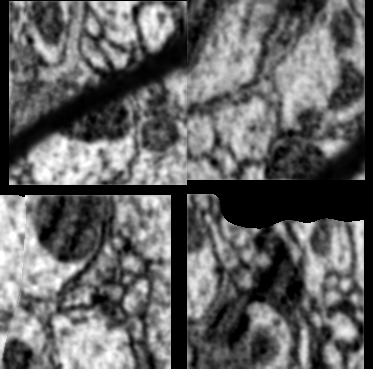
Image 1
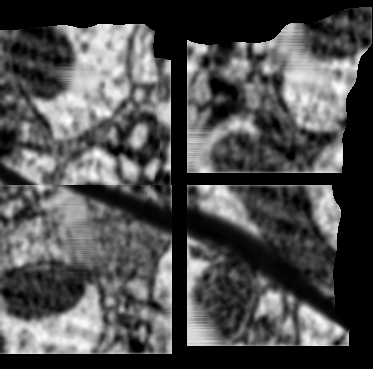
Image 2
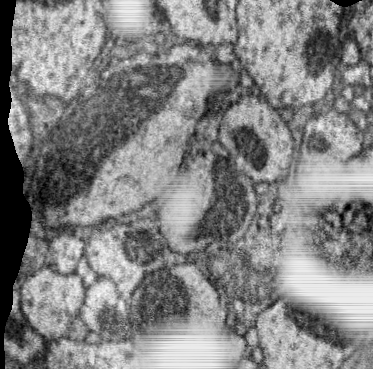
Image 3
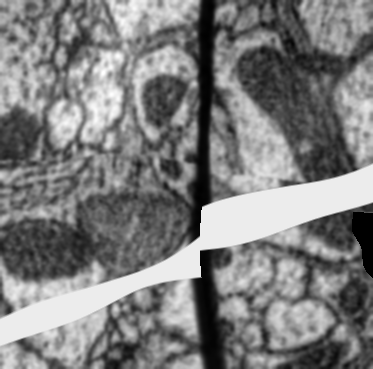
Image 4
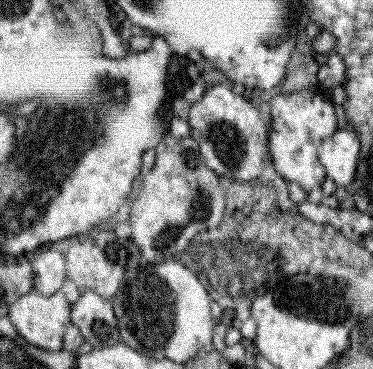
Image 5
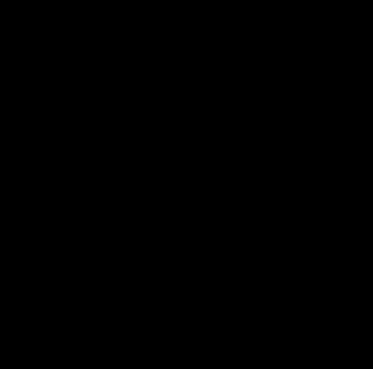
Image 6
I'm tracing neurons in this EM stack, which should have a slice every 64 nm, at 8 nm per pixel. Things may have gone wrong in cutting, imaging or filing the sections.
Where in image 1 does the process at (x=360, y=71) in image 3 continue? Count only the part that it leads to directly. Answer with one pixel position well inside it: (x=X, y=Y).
(x=131, y=264)

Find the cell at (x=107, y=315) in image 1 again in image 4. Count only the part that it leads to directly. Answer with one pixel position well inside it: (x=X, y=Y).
(x=95, y=77)

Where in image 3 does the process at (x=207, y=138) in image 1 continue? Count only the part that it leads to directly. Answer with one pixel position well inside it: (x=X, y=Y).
(x=67, y=249)

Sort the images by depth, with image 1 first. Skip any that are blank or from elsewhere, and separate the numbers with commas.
1, 2, 4, 5, 3

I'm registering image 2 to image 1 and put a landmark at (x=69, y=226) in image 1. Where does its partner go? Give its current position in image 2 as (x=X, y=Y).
(x=43, y=59)

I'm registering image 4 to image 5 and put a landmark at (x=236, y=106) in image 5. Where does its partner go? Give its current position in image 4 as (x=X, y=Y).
(x=157, y=60)

